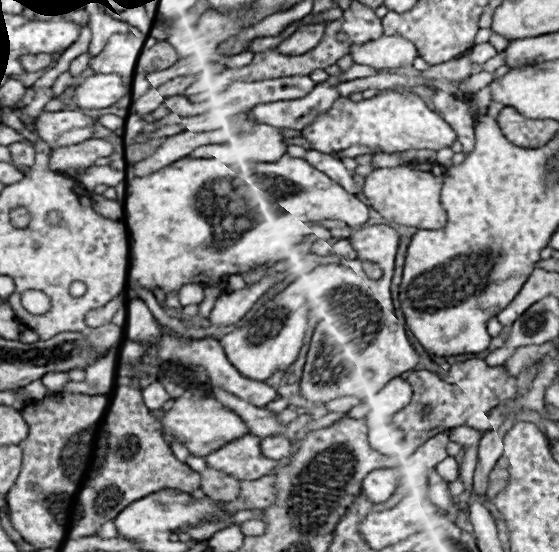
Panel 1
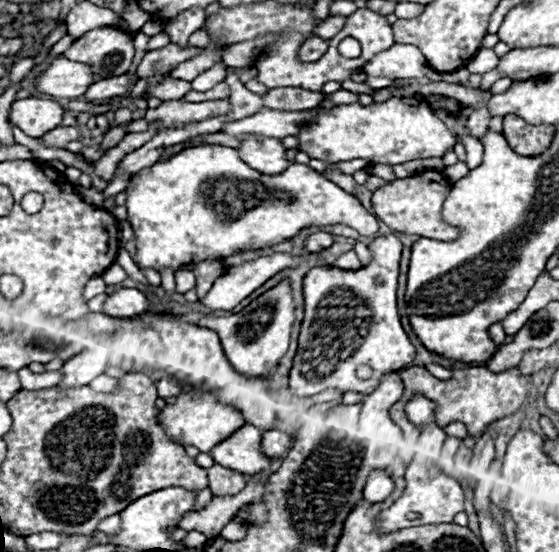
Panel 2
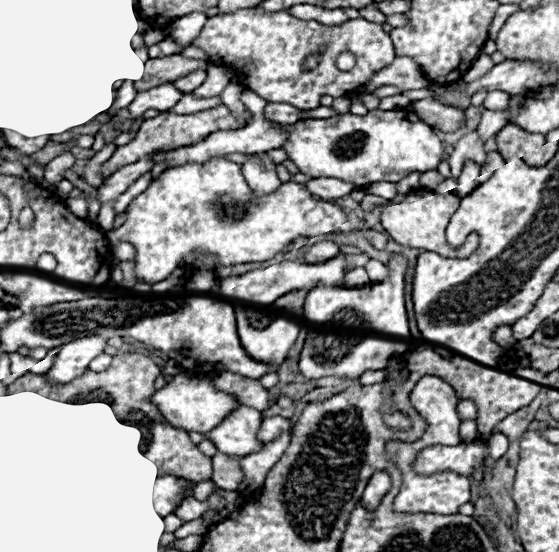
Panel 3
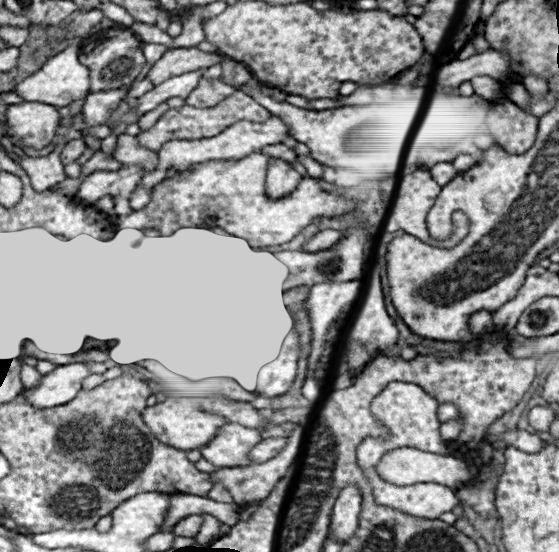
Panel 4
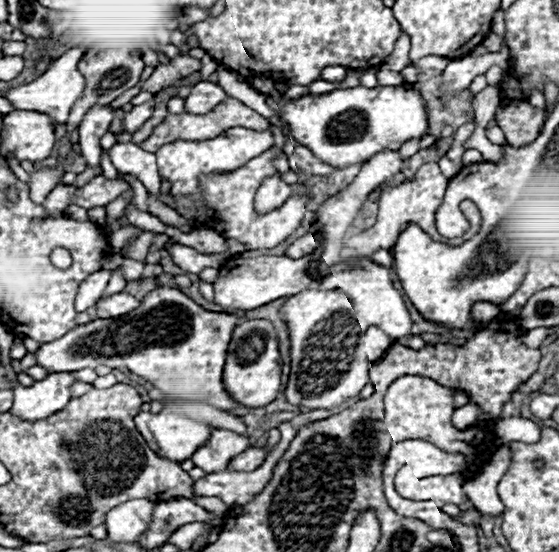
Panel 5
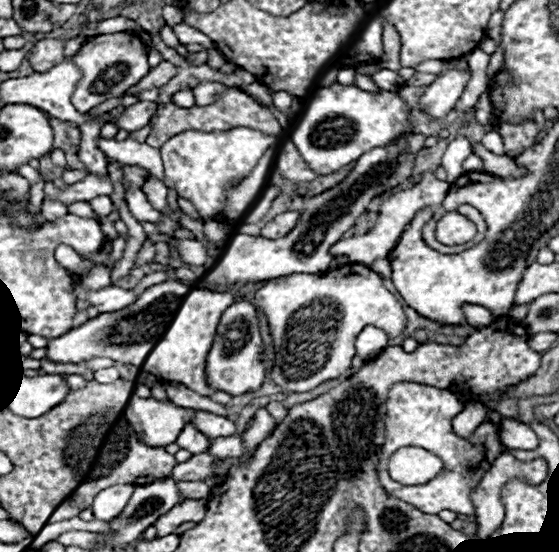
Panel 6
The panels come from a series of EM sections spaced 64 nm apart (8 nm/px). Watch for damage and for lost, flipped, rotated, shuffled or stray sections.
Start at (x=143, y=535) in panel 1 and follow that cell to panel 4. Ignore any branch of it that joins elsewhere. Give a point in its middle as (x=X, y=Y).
(x=137, y=519)

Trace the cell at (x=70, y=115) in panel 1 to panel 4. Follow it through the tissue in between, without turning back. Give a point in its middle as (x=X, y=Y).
(x=35, y=124)

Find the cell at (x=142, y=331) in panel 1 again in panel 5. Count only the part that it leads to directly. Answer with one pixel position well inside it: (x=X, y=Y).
(x=116, y=305)

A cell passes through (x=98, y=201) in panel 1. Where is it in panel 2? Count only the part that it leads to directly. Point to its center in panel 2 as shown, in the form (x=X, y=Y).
(x=93, y=197)

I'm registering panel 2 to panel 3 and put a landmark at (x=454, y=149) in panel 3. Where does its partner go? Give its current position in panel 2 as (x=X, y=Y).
(x=459, y=133)

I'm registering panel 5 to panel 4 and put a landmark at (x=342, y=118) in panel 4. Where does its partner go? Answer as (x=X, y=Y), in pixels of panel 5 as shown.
(x=327, y=105)

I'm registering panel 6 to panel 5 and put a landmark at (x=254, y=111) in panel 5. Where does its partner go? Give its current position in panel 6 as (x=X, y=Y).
(x=264, y=111)

